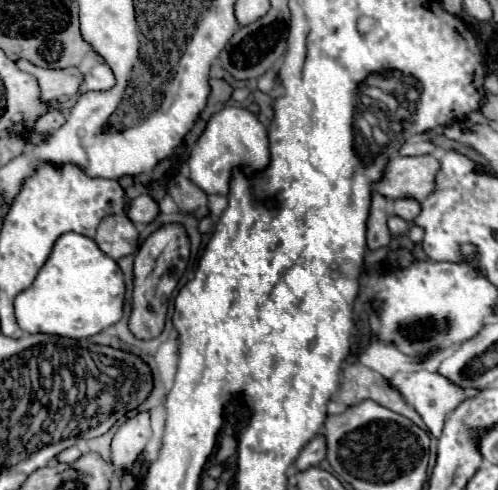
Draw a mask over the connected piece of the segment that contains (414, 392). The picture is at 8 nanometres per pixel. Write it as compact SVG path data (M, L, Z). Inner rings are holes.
M421 370L421 372L397 372L393 378L391 378L391 384L403 394L403 398L421 414L421 418L425 420L429 432L439 438L441 436L441 430L443 430L443 424L445 424L445 418L449 412L453 412L465 398L469 396L475 396L479 394L481 390L479 388L459 388L457 384L451 384L451 380L447 380L445 376L441 376L439 372L427 372L427 370Z

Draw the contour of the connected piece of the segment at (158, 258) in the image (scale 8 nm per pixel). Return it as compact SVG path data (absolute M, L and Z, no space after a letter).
M167 224L153 232L139 248L133 266L133 296L131 296L131 316L129 316L129 330L139 340L157 338L163 332L167 304L163 302L177 286L185 266L189 260L189 238L179 224Z

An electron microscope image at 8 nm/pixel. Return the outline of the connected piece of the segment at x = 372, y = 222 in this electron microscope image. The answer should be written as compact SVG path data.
M373 192L371 210L369 210L369 218L367 218L367 248L369 250L377 250L391 242L385 206L387 206L385 196L379 196L379 192Z

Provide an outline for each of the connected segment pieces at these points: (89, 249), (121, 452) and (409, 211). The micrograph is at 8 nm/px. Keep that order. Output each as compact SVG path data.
M67 232L63 234L29 288L15 296L15 316L21 330L29 334L57 334L65 338L89 338L123 316L125 284L115 260L99 250L95 240Z
M139 412L117 430L111 450L113 450L113 466L115 468L131 468L135 458L143 452L151 434L149 412Z
M411 198L395 200L395 204L393 204L393 214L401 216L407 222L413 222L419 216L419 212L421 212L421 204L417 200L411 200Z

